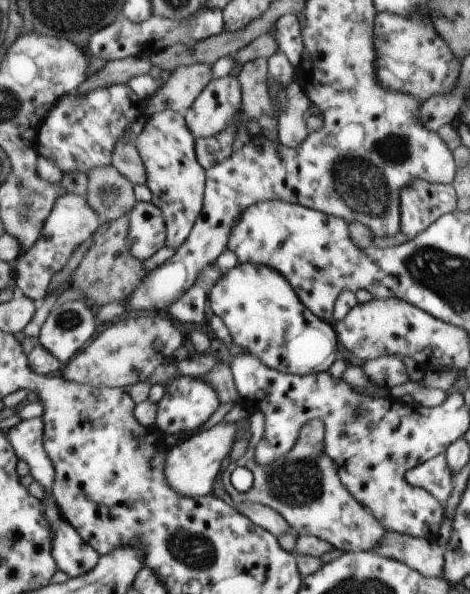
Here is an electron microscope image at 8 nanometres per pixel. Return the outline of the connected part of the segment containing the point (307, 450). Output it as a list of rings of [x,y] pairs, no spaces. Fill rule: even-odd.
[[[251,413],[248,417],[251,439],[245,454],[235,463],[229,463],[221,473],[223,490],[233,501],[256,502],[272,508],[283,517],[287,527],[298,536],[309,535],[329,543],[333,548],[343,552],[372,552],[377,548],[385,533],[383,527],[342,487],[336,475],[334,464],[324,453],[324,425],[320,420],[306,422],[292,449],[287,455],[275,461],[273,467],[259,468],[254,461],[255,441],[259,439],[259,413]],[[235,467],[245,467],[253,475],[251,488],[239,493],[229,483],[229,473]]]

